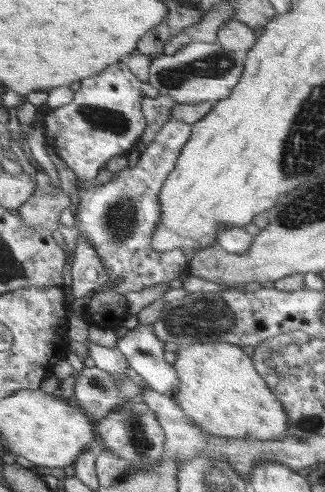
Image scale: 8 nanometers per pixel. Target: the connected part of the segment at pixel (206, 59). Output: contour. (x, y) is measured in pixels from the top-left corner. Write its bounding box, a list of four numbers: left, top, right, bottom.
[148,43,246,104]

